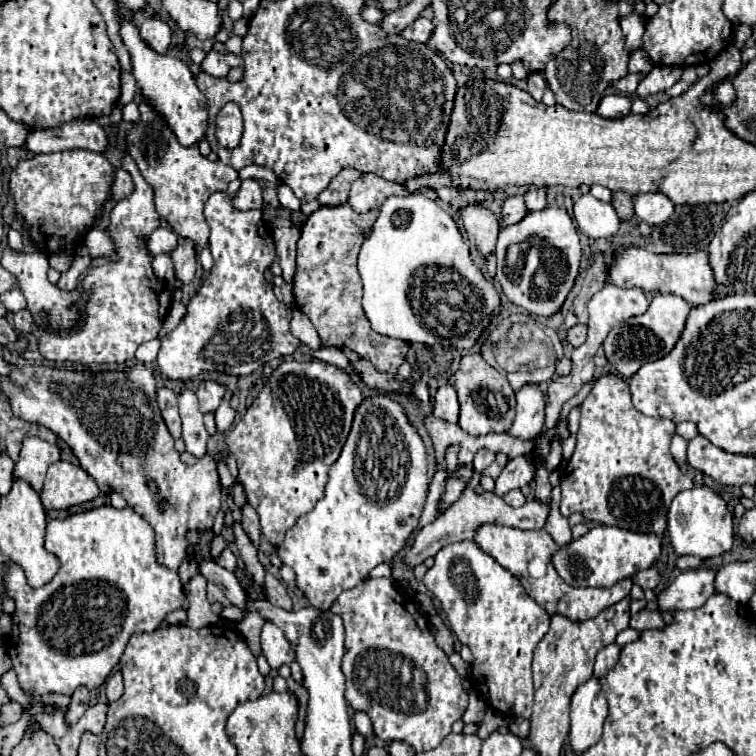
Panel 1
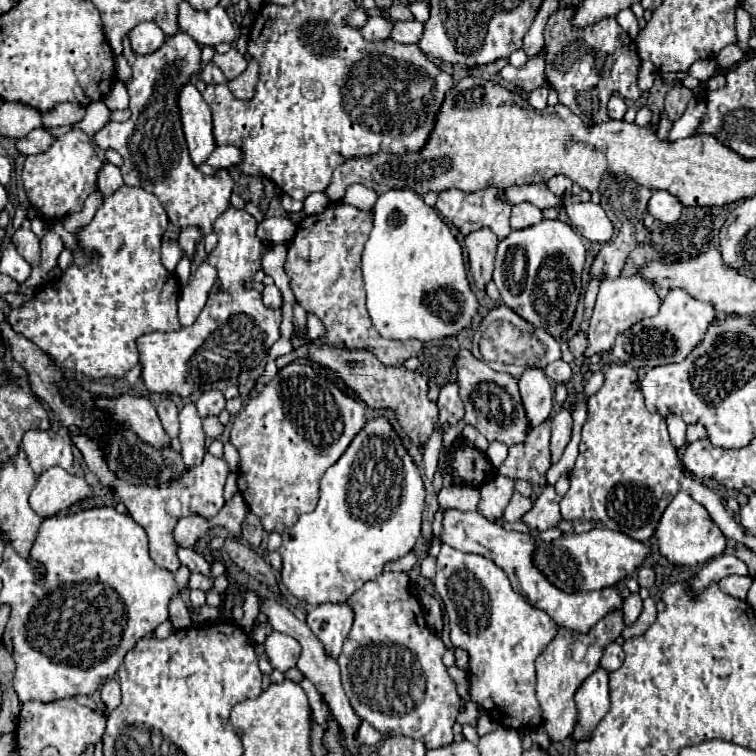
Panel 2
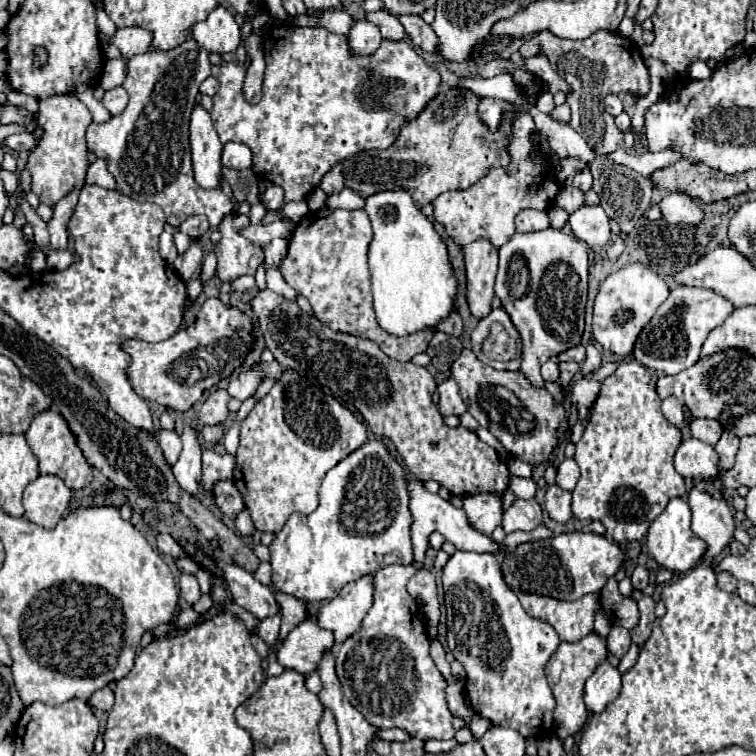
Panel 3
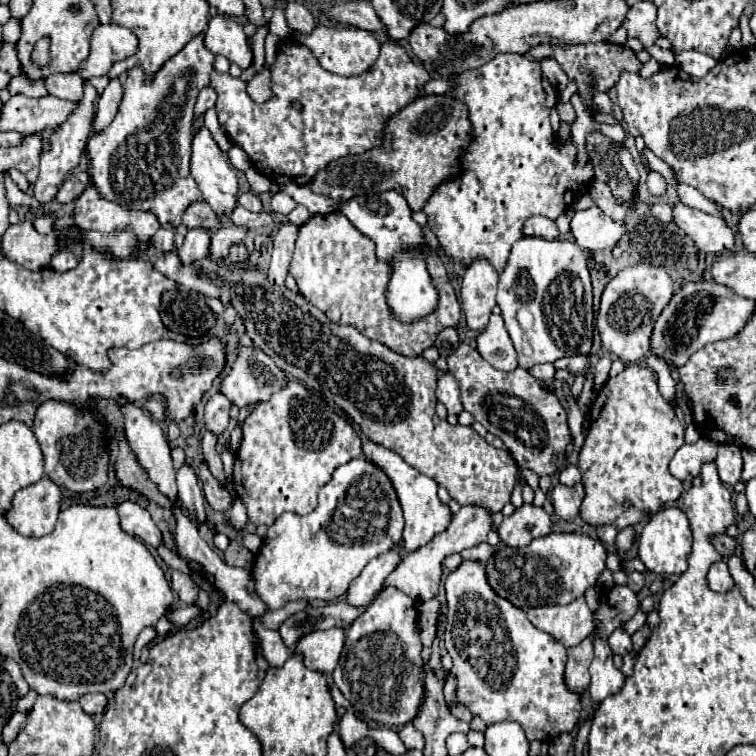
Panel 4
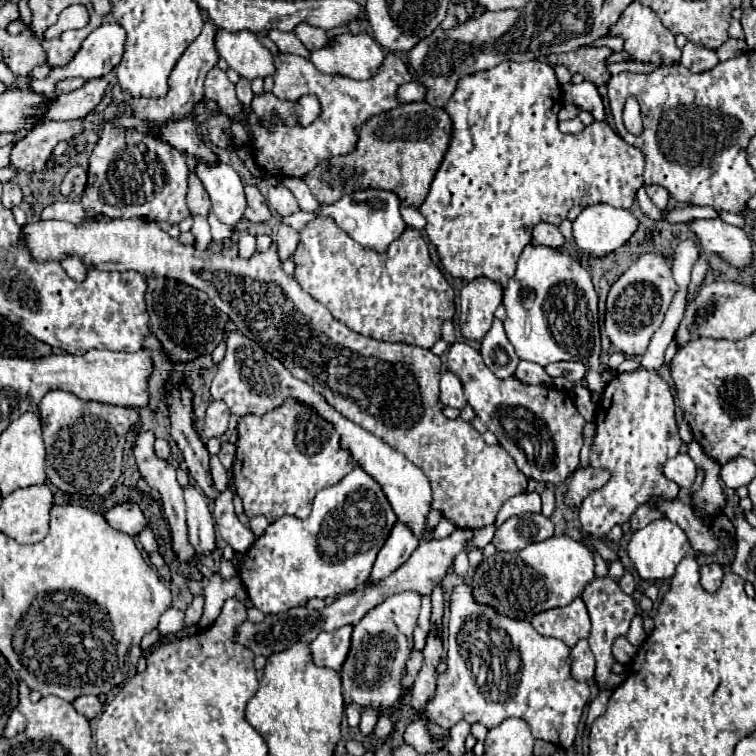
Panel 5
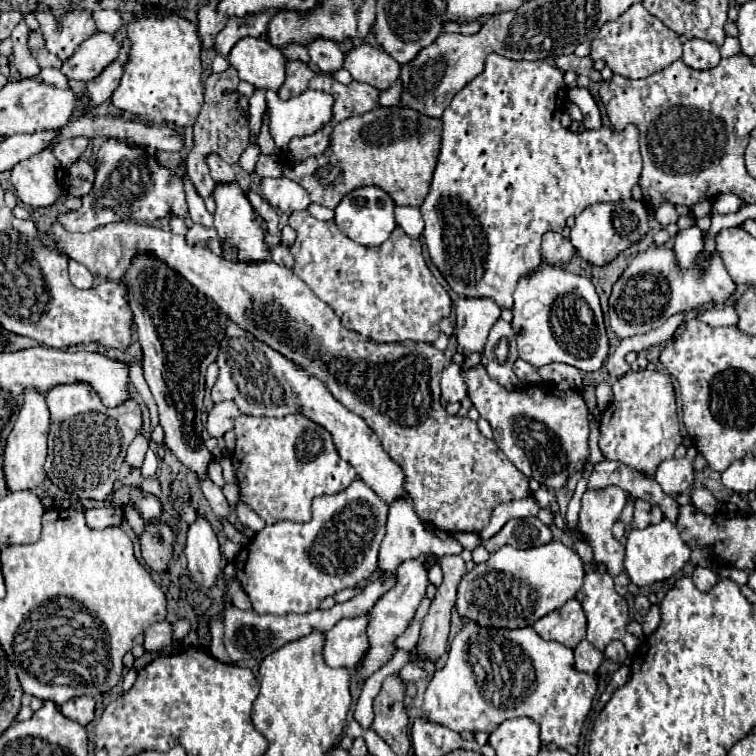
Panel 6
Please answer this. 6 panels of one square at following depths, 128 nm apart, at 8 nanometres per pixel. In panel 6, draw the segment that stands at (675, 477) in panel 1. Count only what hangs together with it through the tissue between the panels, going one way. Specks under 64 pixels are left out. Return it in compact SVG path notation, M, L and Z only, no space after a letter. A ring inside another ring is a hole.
M646 368L640 372L628 372L622 378L614 382L614 400L612 404L602 412L600 418L600 450L608 460L624 462L630 468L642 470L648 476L654 476L660 462L672 458L676 446L682 444L680 434L680 422L676 416L676 398L674 398L674 386L672 378L666 372L660 372L656 368ZM602 488L602 490L586 490L582 496L582 508L580 508L580 520L578 520L578 532L582 536L582 540L586 544L590 544L592 552L594 552L594 560L592 564L604 564L606 572L610 576L618 576L624 566L624 546L612 536L610 528L612 524L620 518L620 512L628 500L628 492L624 492L622 488Z

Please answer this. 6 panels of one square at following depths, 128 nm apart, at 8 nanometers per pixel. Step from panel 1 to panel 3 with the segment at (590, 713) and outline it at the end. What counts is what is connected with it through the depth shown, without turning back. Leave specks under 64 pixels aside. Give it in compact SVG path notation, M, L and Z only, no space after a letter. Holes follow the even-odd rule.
M602 662L596 666L594 674L586 680L586 694L584 702L590 712L602 712L616 696L620 694L622 676L620 672L610 666L610 662Z

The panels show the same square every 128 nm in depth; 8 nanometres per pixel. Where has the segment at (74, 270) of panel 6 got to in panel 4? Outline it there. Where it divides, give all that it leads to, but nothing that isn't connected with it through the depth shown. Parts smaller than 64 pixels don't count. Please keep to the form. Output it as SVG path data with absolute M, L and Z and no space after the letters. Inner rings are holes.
M60 250L60 252L56 252L56 256L52 256L52 264L50 266L54 270L58 270L58 272L68 272L68 270L78 266L78 258L70 250Z

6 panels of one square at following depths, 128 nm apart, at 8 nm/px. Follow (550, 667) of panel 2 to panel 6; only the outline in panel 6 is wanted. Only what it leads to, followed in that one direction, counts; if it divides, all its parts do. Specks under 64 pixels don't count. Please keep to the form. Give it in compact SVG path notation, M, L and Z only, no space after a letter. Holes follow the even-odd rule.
M582 640L574 650L574 658L576 658L576 668L580 672L594 674L598 670L598 666L602 664L604 654L598 648L594 648L588 640Z

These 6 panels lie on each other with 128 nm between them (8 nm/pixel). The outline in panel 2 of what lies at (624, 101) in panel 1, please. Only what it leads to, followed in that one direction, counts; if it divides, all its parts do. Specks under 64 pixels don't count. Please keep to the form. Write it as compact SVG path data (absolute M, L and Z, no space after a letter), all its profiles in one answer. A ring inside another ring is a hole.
M612 96L612 100L608 102L608 114L612 120L622 120L626 112L626 102L622 96Z

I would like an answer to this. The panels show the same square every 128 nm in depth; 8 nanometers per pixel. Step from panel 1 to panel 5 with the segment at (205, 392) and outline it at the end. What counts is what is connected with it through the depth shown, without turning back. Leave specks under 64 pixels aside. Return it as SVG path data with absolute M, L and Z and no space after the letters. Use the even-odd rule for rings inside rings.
M212 402L206 410L206 424L204 424L204 436L206 438L220 438L228 428L230 410L224 402Z

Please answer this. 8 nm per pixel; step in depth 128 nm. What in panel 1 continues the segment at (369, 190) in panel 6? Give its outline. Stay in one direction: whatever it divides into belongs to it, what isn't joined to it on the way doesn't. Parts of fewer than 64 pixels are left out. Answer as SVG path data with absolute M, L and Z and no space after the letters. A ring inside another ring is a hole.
M422 192L408 196L390 196L382 208L380 216L372 228L372 234L362 244L358 256L358 270L364 282L362 306L372 324L372 330L390 338L400 338L404 342L422 342L422 344L450 344L460 350L470 350L482 330L488 326L492 314L500 308L500 298L494 290L494 284L488 282L474 266L470 248L462 240L462 234L456 222L446 210L442 210L434 200L426 198ZM418 272L420 284L412 288L414 274ZM466 282L470 286L470 302L448 302L448 294L460 294L458 284Z

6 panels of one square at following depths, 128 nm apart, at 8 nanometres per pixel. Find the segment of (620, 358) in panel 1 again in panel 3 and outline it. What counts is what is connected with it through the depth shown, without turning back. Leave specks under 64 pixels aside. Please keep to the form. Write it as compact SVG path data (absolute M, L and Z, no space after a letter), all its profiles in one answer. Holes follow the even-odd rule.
M678 286L670 292L654 318L644 326L644 332L640 334L640 340L636 342L636 348L632 352L632 358L636 358L650 370L674 376L698 362L700 348L708 334L714 328L722 326L734 310L734 304L716 294L714 290Z

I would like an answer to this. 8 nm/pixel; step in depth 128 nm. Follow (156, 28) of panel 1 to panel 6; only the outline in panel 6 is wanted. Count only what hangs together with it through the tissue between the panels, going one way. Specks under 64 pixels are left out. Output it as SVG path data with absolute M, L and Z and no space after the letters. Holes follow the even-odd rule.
M98 32L84 40L60 70L64 72L66 78L90 82L116 58L118 58L116 38Z

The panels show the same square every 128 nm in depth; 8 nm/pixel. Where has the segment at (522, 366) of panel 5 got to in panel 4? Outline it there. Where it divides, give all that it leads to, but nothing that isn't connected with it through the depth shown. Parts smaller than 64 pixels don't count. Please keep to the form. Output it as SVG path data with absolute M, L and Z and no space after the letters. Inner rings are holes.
M536 364L536 366L532 366L528 372L536 378L536 382L538 382L540 386L550 388L552 382L554 382L554 372L556 372L556 370L554 370L552 364Z

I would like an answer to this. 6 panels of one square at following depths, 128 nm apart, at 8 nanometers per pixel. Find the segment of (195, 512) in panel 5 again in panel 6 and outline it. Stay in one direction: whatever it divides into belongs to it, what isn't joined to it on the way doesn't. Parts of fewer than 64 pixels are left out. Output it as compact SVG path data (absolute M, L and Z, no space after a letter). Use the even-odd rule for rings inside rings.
M198 516L188 530L186 542L188 570L194 582L202 588L212 588L222 574L222 552L206 518Z

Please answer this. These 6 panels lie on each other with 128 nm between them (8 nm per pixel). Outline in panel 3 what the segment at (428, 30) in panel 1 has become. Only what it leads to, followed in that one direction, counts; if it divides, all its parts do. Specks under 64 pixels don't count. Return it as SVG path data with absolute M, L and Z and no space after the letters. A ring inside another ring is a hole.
M378 10L378 12L368 12L366 14L366 20L376 24L380 28L380 34L382 38L388 38L388 40L402 40L406 36L402 24L398 22L396 16L384 12L384 10Z

